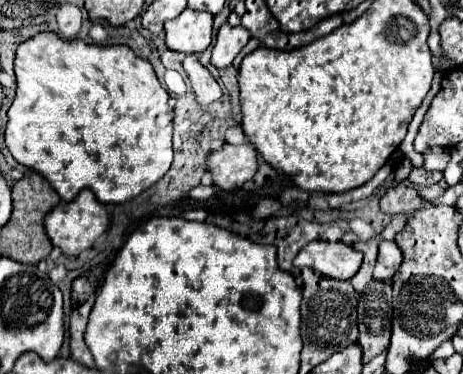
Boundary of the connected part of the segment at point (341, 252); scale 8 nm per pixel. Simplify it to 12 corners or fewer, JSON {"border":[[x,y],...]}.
{"border":[[316,240],[294,266],[350,280],[362,252],[344,242]]}

